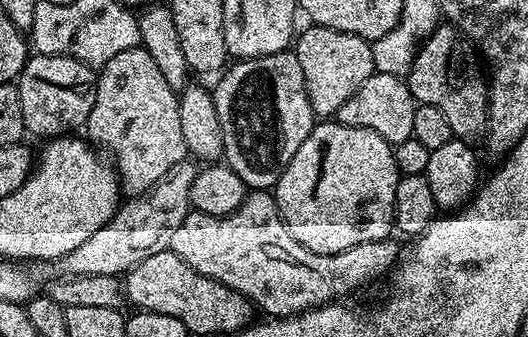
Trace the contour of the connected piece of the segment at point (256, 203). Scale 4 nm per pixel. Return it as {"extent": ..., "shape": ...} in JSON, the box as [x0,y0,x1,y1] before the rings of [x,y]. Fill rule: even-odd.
{"extent":[170,191,400,319],"shape":[[[251,191],[237,211],[224,217],[188,213],[173,234],[170,249],[185,259],[193,271],[225,283],[225,287],[237,291],[256,310],[264,309],[268,318],[278,319],[296,317],[306,309],[350,298],[350,293],[370,283],[371,273],[386,274],[394,270],[400,253],[393,242],[388,239],[357,243],[349,251],[317,255],[289,235],[270,192]]]}

